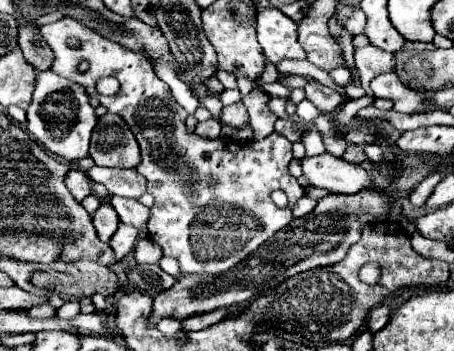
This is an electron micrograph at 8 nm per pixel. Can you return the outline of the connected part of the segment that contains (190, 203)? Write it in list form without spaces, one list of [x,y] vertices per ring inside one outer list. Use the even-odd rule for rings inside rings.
[[[62,17],[60,21],[48,23],[42,27],[40,33],[44,35],[44,39],[50,43],[54,51],[52,71],[86,87],[90,97],[96,97],[100,105],[104,105],[110,113],[118,113],[120,117],[124,117],[128,127],[132,129],[142,151],[142,161],[136,167],[136,171],[146,177],[148,193],[154,197],[154,205],[150,209],[148,233],[162,247],[164,255],[178,259],[182,273],[208,271],[210,275],[218,275],[222,271],[228,271],[236,263],[246,259],[252,251],[256,251],[278,229],[286,227],[294,219],[290,207],[300,197],[304,197],[304,187],[288,171],[288,163],[292,161],[292,143],[286,137],[274,131],[268,139],[262,139],[262,141],[236,143],[224,137],[210,141],[210,139],[198,137],[196,133],[188,133],[186,111],[176,103],[176,99],[170,93],[170,87],[154,75],[150,63],[126,63],[126,57],[120,57],[120,53],[104,53],[102,37],[98,37],[98,33],[74,21],[72,17]],[[70,37],[76,37],[82,41],[80,49],[70,49],[66,45],[66,39]],[[80,61],[90,63],[90,69],[86,73],[76,71],[76,65]],[[100,77],[116,77],[120,81],[120,91],[112,97],[100,95],[96,91],[96,81]]]

